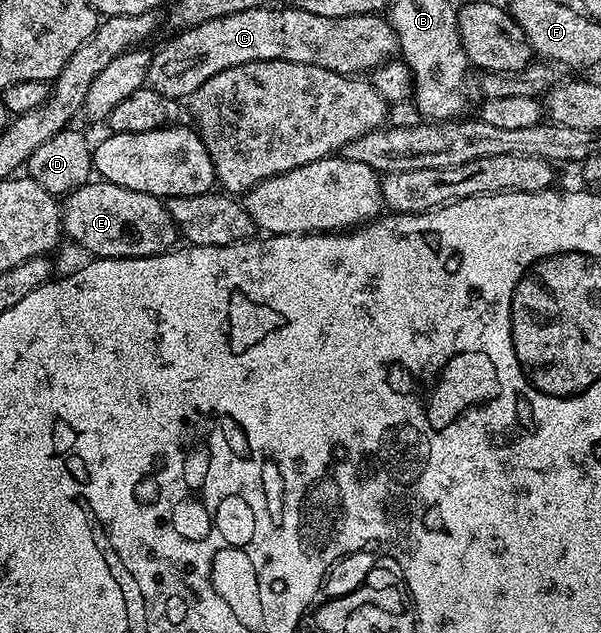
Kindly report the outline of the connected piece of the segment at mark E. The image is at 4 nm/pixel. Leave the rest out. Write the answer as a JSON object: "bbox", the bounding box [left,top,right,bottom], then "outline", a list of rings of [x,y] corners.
{"bbox":[61,181,179,259],"outline":[[[90,181],[64,196],[61,203],[61,230],[66,240],[78,243],[83,250],[90,251],[90,256],[99,259],[138,259],[148,255],[163,255],[166,251],[174,250],[179,243],[177,226],[162,200],[104,181]]]}

